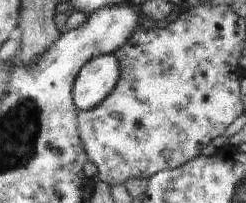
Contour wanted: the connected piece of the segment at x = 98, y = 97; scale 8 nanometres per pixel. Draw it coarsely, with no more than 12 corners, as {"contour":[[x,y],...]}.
{"contour":[[114,54],[83,65],[75,85],[79,112],[105,101],[122,76]]}

